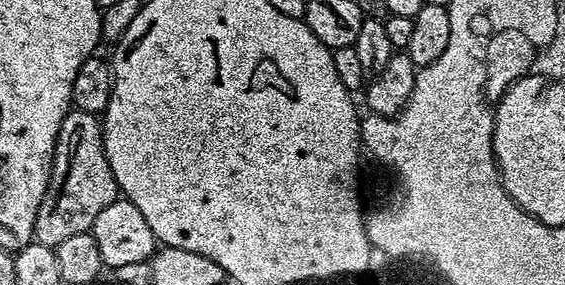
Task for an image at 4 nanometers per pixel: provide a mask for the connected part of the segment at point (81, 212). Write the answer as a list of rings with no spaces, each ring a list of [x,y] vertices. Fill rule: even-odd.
[[[73,108],[58,131],[50,183],[42,199],[42,207],[38,207],[38,219],[32,232],[35,244],[55,249],[62,239],[91,233],[94,219],[98,219],[98,214],[117,199],[114,171],[110,171],[104,150],[101,118],[95,113],[84,113]]]

